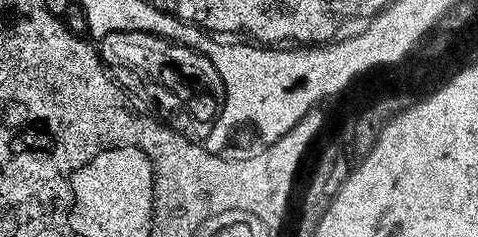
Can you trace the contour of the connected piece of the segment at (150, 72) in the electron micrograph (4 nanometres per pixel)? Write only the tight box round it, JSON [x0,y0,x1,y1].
[97,31,223,141]

